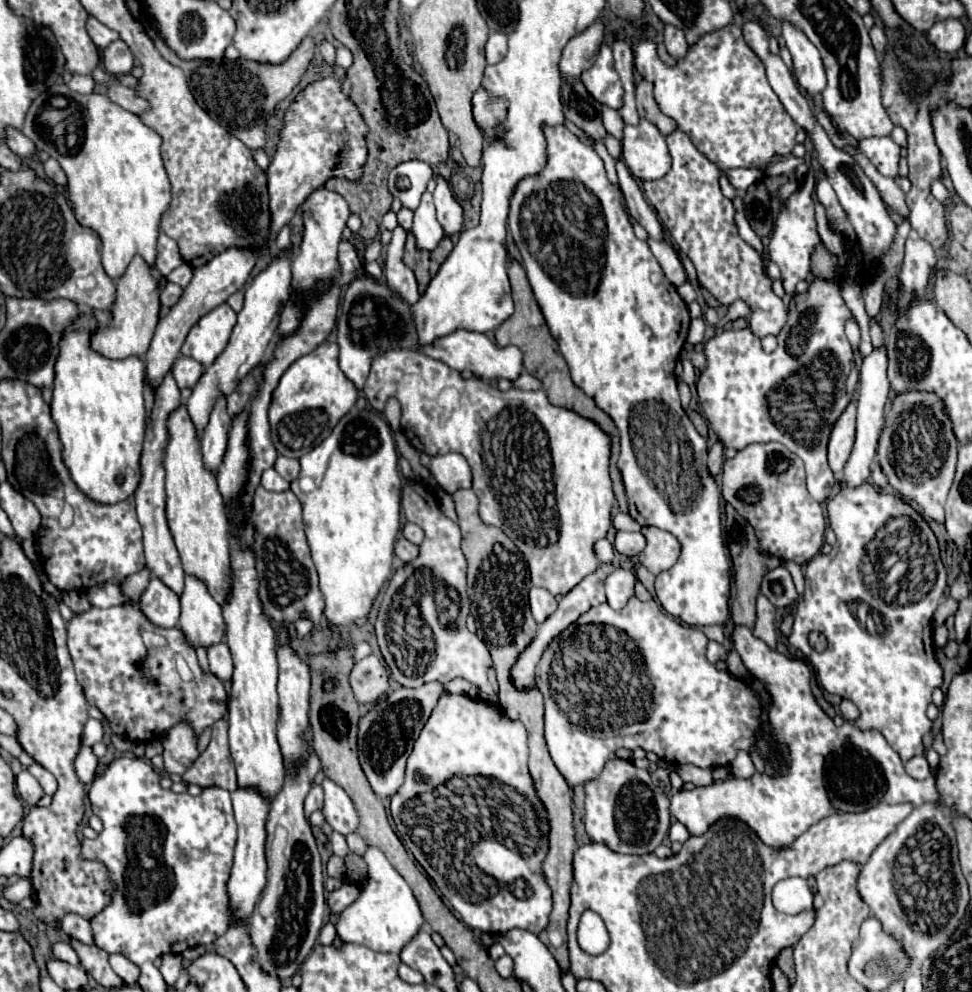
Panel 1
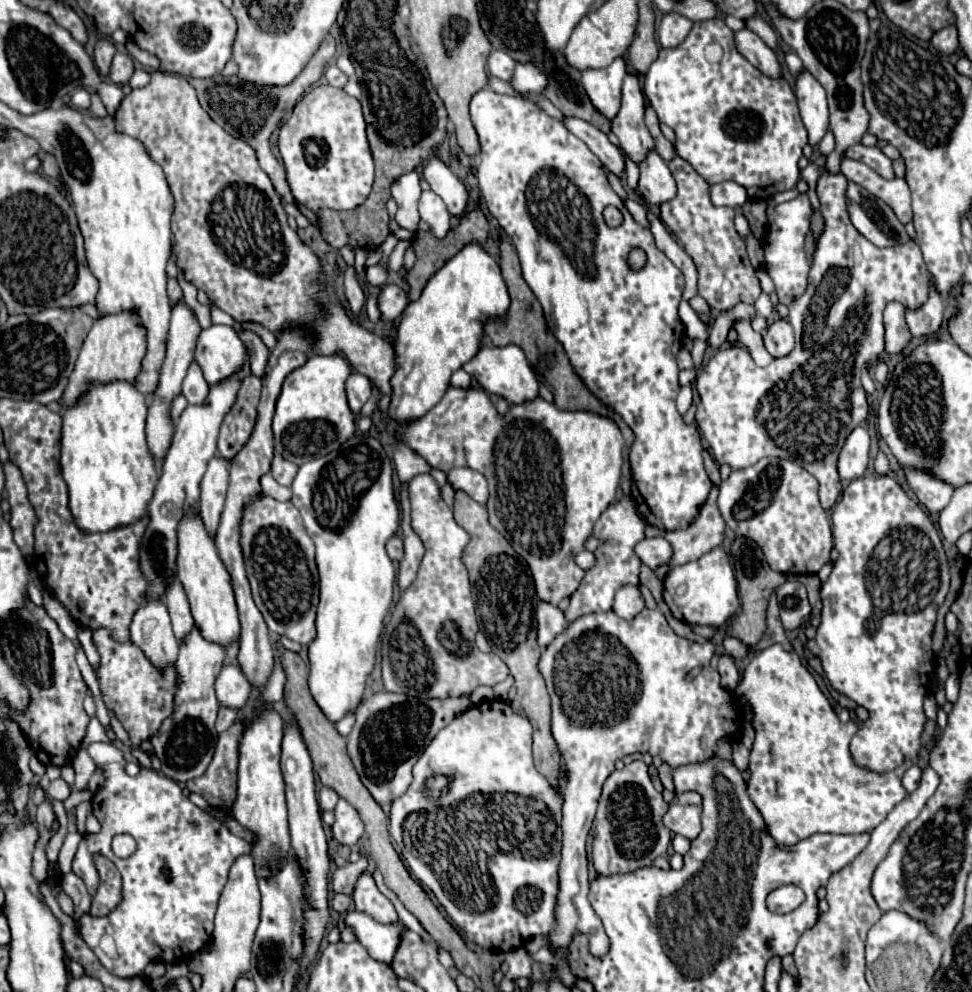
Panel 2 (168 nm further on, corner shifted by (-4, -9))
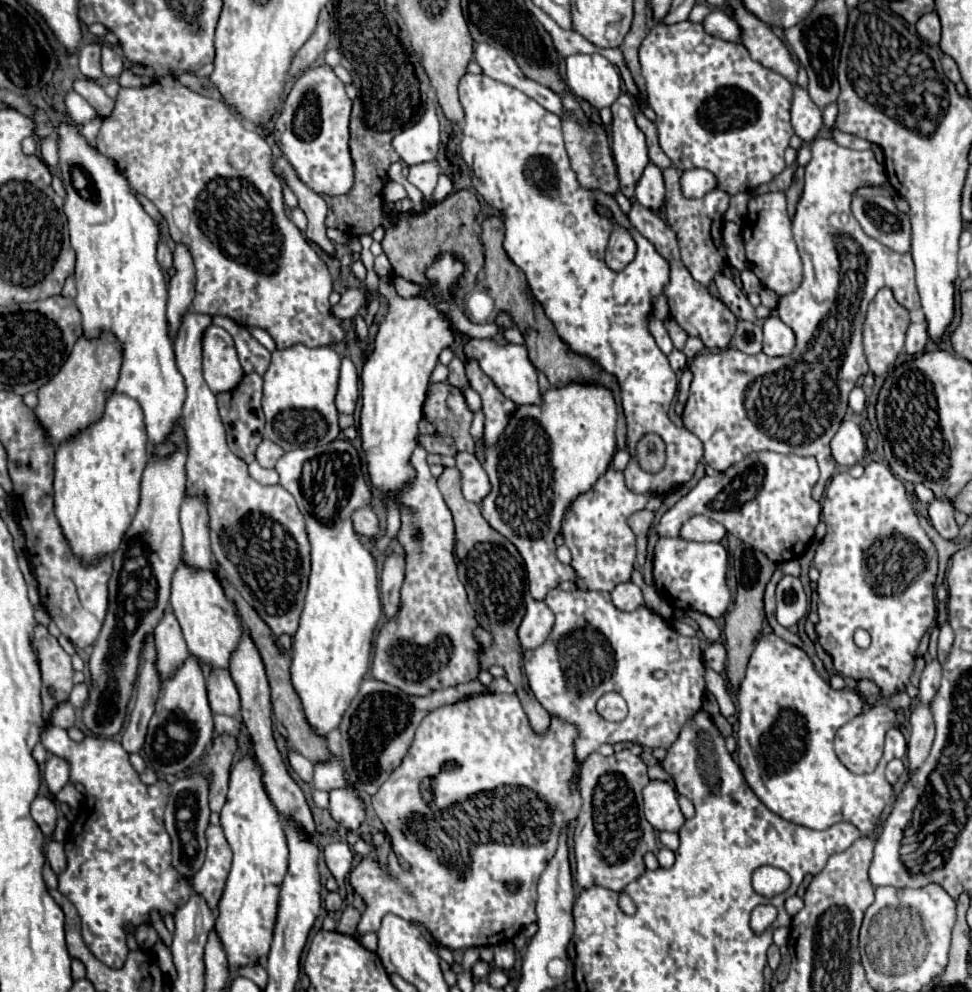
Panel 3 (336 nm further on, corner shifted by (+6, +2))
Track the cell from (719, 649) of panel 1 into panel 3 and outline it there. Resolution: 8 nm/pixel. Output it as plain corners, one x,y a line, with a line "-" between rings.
713,643
711,647
705,649
703,653
703,663
705,667
721,673
725,669
725,661
727,661
727,653
725,653
725,645
723,643

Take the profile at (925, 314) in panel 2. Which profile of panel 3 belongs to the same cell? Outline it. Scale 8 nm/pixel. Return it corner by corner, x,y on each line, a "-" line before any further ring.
911,323
907,339
905,339
905,351
907,351
907,355
913,355
913,357
921,355
925,345
927,345
925,323

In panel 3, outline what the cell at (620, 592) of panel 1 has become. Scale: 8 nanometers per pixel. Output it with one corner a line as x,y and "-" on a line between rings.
631,581
617,585
611,591
611,599
613,599
613,605
617,609
621,609
621,611
635,611
637,607
643,605
641,589
635,583
631,583

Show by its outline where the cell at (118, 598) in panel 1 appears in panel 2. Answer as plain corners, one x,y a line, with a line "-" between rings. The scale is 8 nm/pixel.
149,596
145,604
137,608
129,632
133,644
139,646
159,668
177,660
179,644
171,628
167,606
159,596

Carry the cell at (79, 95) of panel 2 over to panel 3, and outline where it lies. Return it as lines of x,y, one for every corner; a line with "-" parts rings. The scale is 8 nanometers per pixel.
75,91
67,93
65,103
67,103
67,113
69,113
69,117
73,119
75,125
85,125
85,123
99,117
99,113
81,95
77,95

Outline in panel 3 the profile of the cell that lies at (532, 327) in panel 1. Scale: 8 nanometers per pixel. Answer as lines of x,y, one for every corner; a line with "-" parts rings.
487,217
483,221
483,231
481,231
481,243
483,243
483,249
485,249
485,279
479,281
479,289
483,289
487,295
491,295
491,299
495,301
495,311
491,315
491,319
499,313
499,311
509,311
515,325
519,327
519,331
523,333
525,337
525,345
527,345
527,351
529,351
529,359
533,361
533,365
543,371
549,379
549,383
553,387
563,387
571,381
583,381
583,383
599,383
599,385
605,385
609,387
613,393
615,393
615,402
617,404
619,417
616,425
616,440
617,449
621,450
625,447
625,433
627,433
626,420
623,415
621,406
621,395
619,383
615,376
605,373
601,369
601,365
585,355
577,355
573,353
563,341
561,337
557,335
553,323
547,319
541,303
533,297
529,285
527,285
527,279
523,275
523,271
509,259
509,255
505,253
503,249
503,219
501,217

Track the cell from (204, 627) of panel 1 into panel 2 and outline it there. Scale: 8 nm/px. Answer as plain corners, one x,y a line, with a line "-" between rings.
197,624
181,638
177,670
179,670
179,690
175,696
175,712
163,722
163,728
151,738
155,756
161,760
161,772
175,780
187,782
201,776
215,752
215,718
217,718
217,698
213,682
223,666
227,648
219,642
209,642

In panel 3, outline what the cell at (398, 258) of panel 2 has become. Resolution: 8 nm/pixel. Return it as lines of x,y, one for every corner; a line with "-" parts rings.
383,253
375,259
375,263
373,263
373,271
377,273
377,277
385,277
385,275
389,275
389,273
391,273
389,259
387,259

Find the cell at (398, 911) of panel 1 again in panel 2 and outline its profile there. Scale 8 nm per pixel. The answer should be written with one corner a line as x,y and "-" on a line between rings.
349,910
345,914
345,926
349,926
357,940
365,946
371,958
389,964
399,948
399,942
405,934
405,924
403,920
391,922
391,924
381,924
373,916
359,912
359,910

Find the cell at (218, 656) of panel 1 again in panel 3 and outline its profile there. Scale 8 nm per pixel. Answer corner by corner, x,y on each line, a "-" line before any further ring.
213,669
207,681
207,691
209,691
209,705
213,713
229,715
229,717
239,715
239,693
229,671

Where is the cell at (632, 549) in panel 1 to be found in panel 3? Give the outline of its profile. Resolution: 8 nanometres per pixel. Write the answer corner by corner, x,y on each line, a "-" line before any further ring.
771,451
751,453
745,461
729,467
725,473
703,477
661,517
657,531
661,537
677,537
685,521
695,515
707,515
743,543
763,551
775,563
799,559
821,519
821,505
811,497
817,479
819,467
813,457

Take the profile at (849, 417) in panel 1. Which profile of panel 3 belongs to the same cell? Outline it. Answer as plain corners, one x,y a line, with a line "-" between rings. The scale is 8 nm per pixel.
845,419
831,441
831,451
833,451
833,459
839,465
851,467
855,463
861,463
867,451
861,427
855,421

